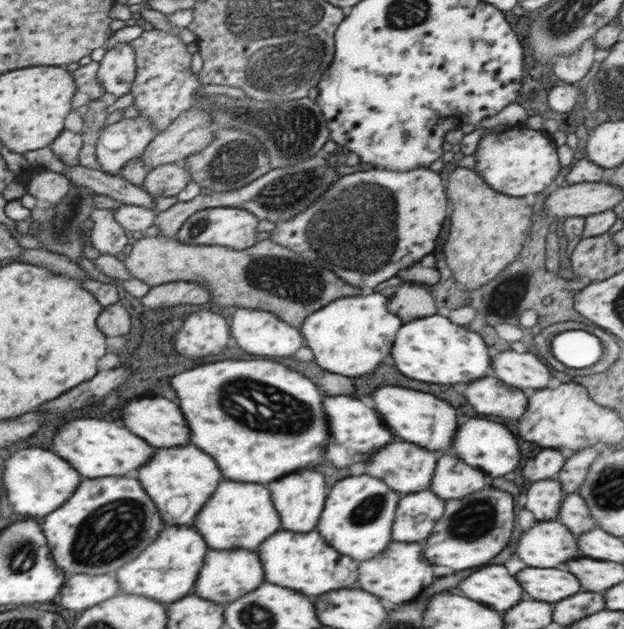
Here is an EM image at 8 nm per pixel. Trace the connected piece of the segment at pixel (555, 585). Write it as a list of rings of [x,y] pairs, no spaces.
[[[525,567],[517,575],[525,593],[537,601],[561,601],[579,591],[579,583],[571,573],[559,569],[533,569]]]

